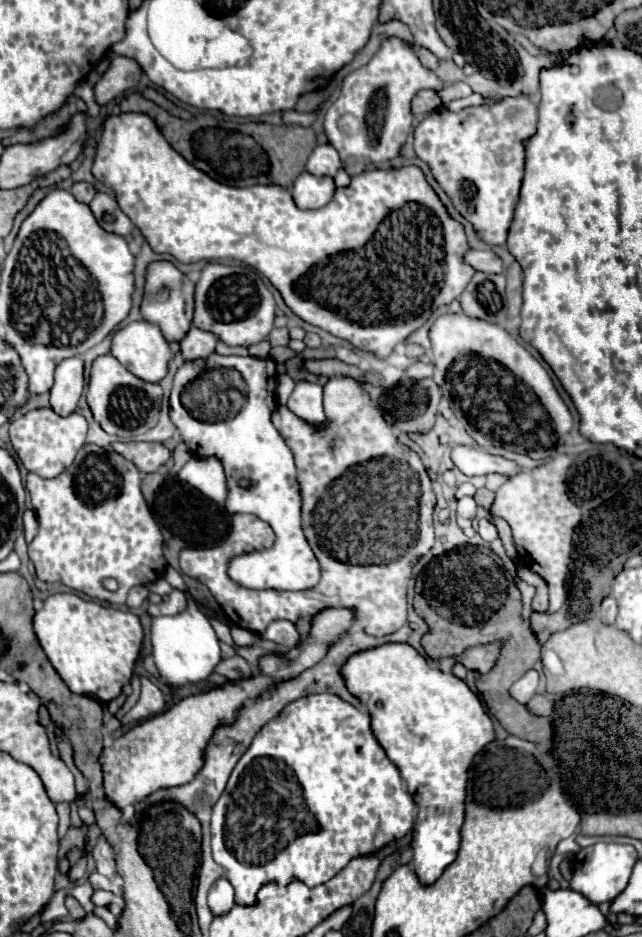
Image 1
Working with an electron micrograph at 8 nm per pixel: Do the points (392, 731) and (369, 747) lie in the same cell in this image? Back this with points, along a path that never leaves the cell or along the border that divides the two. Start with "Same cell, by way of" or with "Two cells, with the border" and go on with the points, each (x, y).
Two cells, with the border (368, 712), (373, 734), (381, 748), (385, 750), (389, 760), (395, 764), (397, 770), (399, 770), (404, 778), (406, 789), (413, 797), (417, 811)

